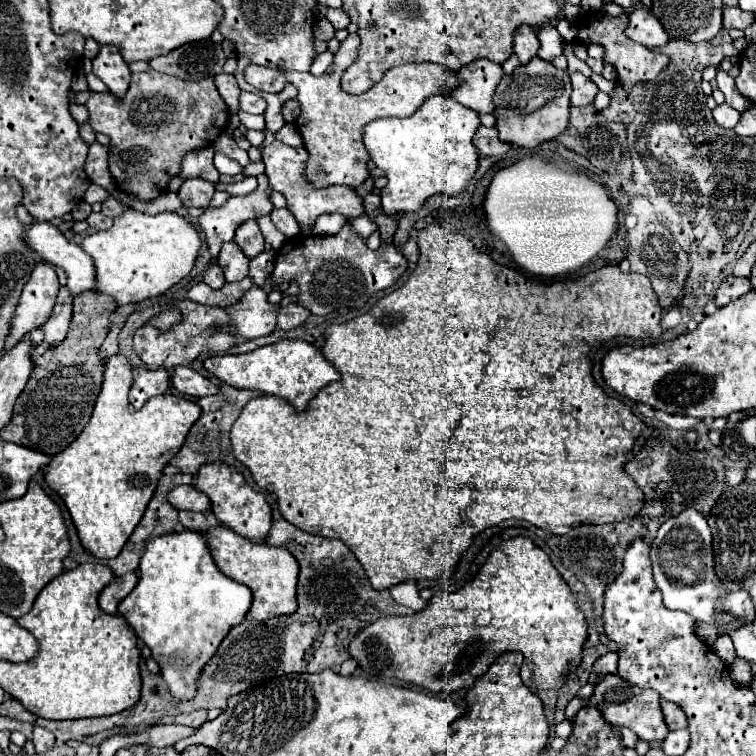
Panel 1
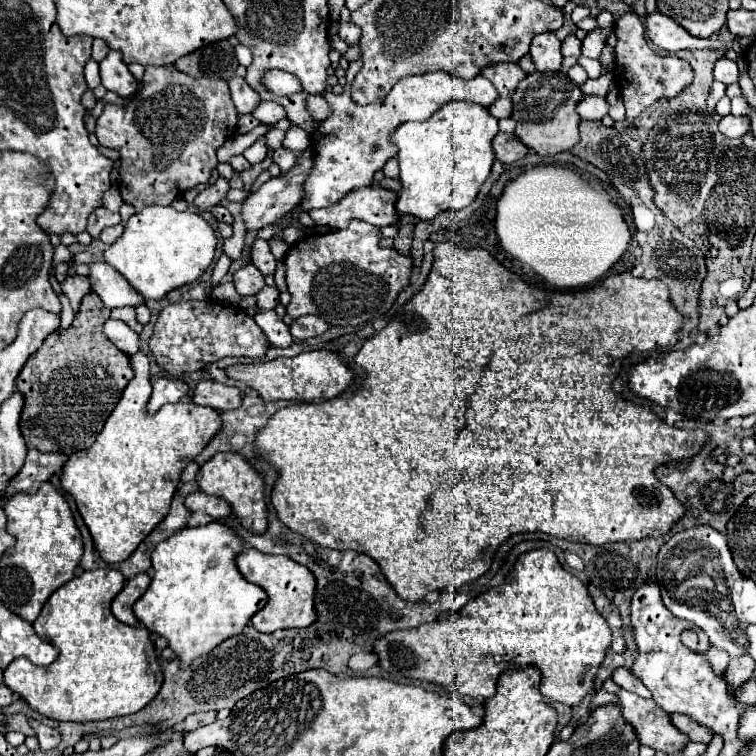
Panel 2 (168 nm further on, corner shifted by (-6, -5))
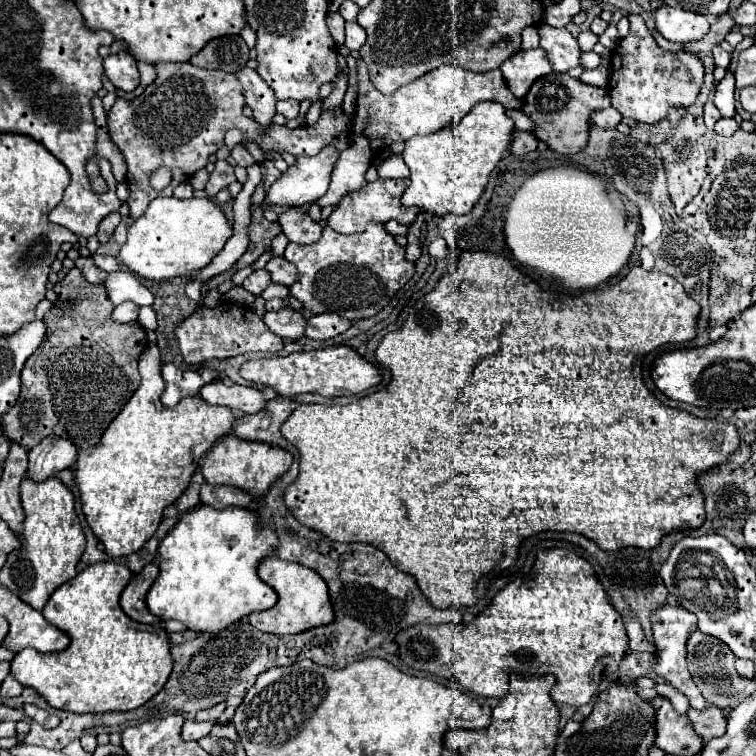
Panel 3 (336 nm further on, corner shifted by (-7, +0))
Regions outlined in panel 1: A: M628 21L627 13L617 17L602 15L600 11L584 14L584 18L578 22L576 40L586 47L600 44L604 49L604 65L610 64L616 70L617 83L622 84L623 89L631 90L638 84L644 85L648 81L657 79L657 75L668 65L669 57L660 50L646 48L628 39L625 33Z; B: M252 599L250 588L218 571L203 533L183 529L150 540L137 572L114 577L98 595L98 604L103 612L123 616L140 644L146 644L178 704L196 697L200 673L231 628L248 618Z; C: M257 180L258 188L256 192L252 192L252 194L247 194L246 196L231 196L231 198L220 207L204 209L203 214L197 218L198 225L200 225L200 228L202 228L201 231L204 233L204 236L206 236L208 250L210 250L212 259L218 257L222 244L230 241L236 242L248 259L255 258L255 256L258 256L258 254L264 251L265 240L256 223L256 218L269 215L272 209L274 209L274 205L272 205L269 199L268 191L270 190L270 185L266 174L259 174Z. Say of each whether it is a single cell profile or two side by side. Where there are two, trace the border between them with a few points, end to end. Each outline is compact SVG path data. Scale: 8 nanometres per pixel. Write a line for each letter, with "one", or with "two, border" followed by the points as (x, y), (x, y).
A: one
B: two, border (137, 572), (135, 586), (117, 604), (117, 612)
C: two, border (255, 219), (246, 219), (235, 230), (233, 240)

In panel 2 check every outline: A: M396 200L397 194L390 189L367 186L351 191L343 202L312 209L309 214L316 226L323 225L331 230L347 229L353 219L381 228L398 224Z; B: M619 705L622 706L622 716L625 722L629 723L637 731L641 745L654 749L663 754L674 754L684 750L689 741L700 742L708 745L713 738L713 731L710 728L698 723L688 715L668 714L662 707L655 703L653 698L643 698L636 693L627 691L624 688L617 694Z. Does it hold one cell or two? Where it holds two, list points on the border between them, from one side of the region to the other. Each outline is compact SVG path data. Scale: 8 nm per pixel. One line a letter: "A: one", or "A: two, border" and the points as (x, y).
A: one
B: two, border (670, 714), (671, 722), (690, 740)

